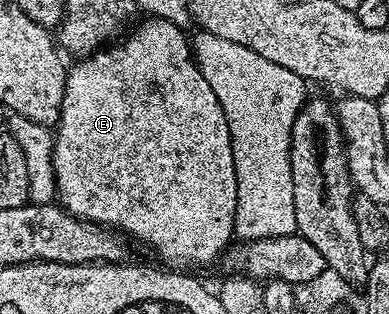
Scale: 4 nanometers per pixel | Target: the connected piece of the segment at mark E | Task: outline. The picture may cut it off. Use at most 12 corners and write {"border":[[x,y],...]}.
{"border":[[182,26],[65,78],[61,208],[209,265],[231,131]]}

